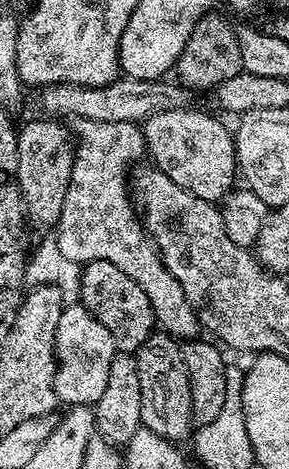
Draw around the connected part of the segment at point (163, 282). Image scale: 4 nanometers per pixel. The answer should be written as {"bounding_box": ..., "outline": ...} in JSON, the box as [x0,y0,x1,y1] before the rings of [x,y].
{"bounding_box":[55,118,197,339],"outline":[[[80,118],[76,125],[71,183],[55,230],[59,249],[78,263],[95,259],[115,263],[123,275],[131,275],[131,279],[143,287],[147,299],[151,299],[156,324],[164,332],[178,339],[196,338],[197,310],[187,299],[183,287],[179,287],[179,279],[161,262],[161,254],[145,232],[131,200],[131,167],[147,153],[142,126],[136,121],[107,123],[85,118]]]}

